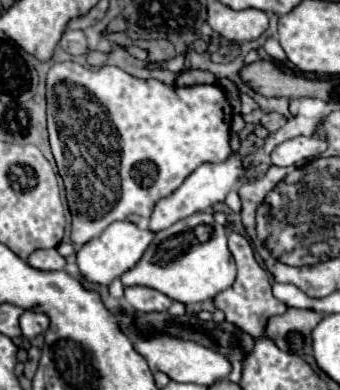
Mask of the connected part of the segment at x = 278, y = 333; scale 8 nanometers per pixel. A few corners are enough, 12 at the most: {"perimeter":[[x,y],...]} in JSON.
{"perimeter":[[288,308],[266,336],[288,354],[312,354],[320,312]]}

